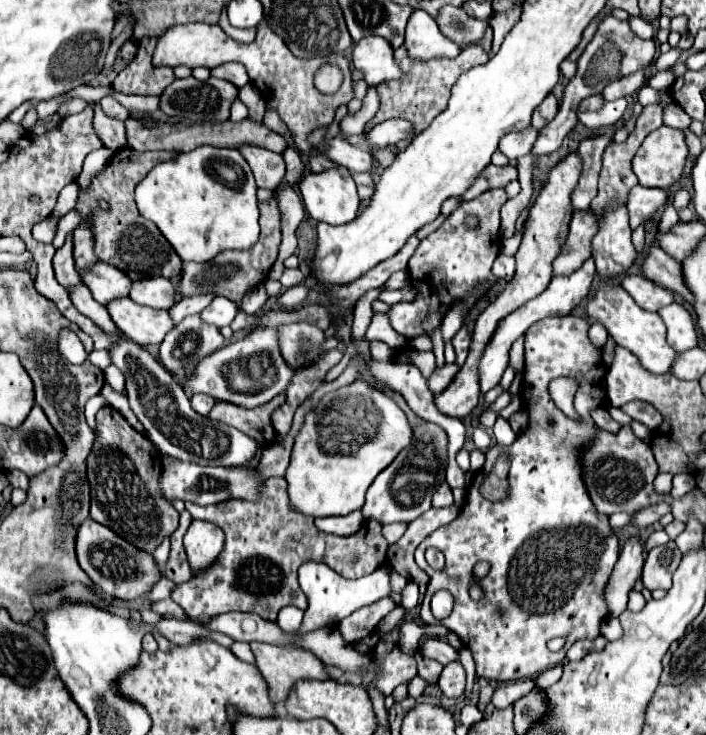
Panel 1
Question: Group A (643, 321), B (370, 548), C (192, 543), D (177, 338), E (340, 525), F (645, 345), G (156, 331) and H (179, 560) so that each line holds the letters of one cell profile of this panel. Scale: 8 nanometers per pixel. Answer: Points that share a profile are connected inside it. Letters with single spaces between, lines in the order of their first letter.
A F
B
C
D
E
G
H

